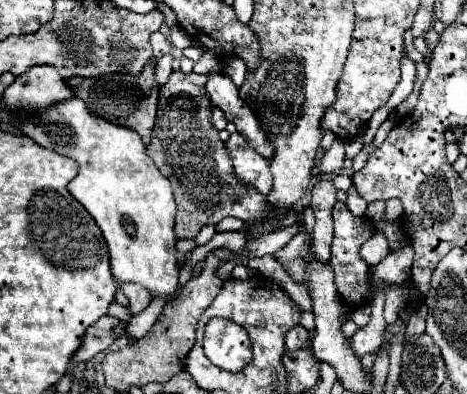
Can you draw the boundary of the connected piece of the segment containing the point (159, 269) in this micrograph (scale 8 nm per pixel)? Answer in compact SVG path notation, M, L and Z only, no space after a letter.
M72 98L62 104L56 104L40 116L40 122L38 120L18 122L16 128L22 134L34 138L40 146L70 156L78 162L78 173L68 184L68 191L72 192L72 196L90 212L90 216L96 220L98 228L102 230L110 254L112 276L120 280L120 284L136 282L144 286L152 298L172 298L178 292L178 260L176 260L176 236L174 236L176 202L172 196L170 182L158 172L150 156L146 154L146 146L142 138L130 128L122 128L92 116L80 98Z

